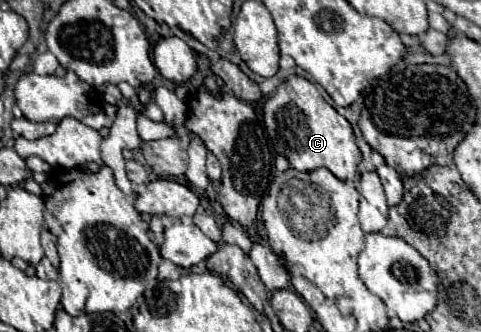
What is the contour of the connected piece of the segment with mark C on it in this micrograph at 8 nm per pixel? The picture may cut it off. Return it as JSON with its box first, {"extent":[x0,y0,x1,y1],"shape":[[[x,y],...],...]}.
{"extent":[264,76,362,180],"shape":[[[288,76],[278,86],[278,90],[264,104],[264,124],[266,124],[268,136],[270,136],[272,144],[274,144],[274,150],[278,154],[286,156],[292,168],[296,168],[300,172],[312,172],[316,168],[328,168],[338,180],[352,180],[356,176],[358,164],[362,160],[362,152],[356,146],[356,138],[354,138],[350,122],[344,116],[340,116],[320,96],[318,88],[312,82],[308,82],[306,78],[302,78],[302,76]]]}

